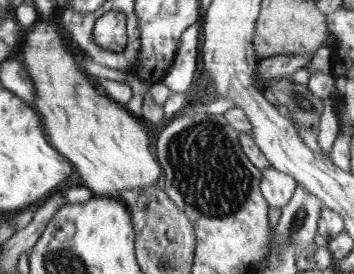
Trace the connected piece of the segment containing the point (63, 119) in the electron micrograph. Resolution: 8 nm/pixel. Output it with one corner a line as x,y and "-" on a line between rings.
46,23
34,25
24,41
22,61
37,89
34,109
44,122
50,143
74,166
76,173
82,179
83,187
90,189
94,196
128,200
129,191
150,188
158,182
161,177
161,167
150,151
150,137
146,133
144,121
132,116
127,106
106,95
98,94
94,85
88,80
89,75
80,66
79,57
66,49
66,43
62,41
56,27

